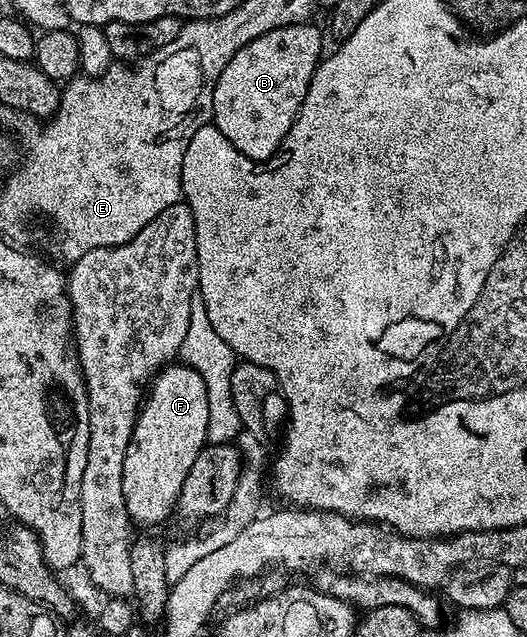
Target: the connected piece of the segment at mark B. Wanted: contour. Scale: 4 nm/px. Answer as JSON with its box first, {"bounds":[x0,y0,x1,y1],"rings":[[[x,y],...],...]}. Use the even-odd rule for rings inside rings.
{"bounds":[211,23,324,160],"rings":[[[296,23],[283,24],[281,28],[270,30],[254,38],[254,42],[242,46],[242,50],[238,50],[234,58],[230,58],[226,70],[222,70],[214,86],[211,123],[216,125],[216,129],[239,152],[246,154],[251,160],[269,160],[280,149],[280,143],[284,141],[290,126],[295,122],[308,93],[312,76],[322,59],[320,47],[323,46],[324,40],[320,37],[319,30],[312,24]]]}

